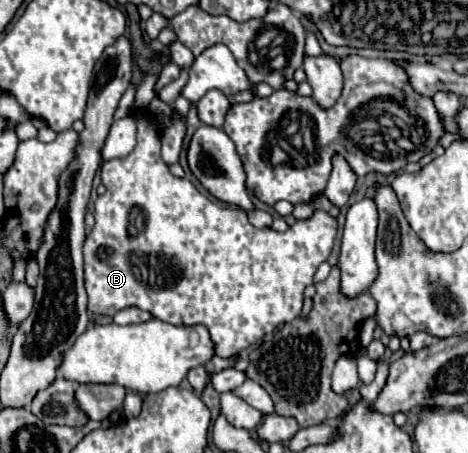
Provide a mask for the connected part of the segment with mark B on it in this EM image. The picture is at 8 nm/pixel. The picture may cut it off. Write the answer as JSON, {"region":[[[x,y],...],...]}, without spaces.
{"region":[[[138,114],[138,118],[140,118],[140,122],[138,122],[138,144],[132,150],[132,154],[126,156],[126,158],[108,160],[108,162],[102,164],[102,184],[106,186],[106,194],[102,198],[98,198],[98,204],[94,208],[96,224],[88,232],[86,242],[82,246],[82,252],[84,252],[84,284],[86,284],[86,294],[88,294],[88,312],[92,312],[92,314],[116,314],[118,310],[136,306],[140,310],[148,310],[156,318],[160,318],[168,324],[174,324],[174,326],[196,326],[196,324],[200,324],[200,326],[208,328],[210,338],[214,342],[216,356],[232,358],[232,356],[240,354],[242,350],[246,350],[248,346],[252,346],[254,342],[258,342],[264,334],[272,332],[276,326],[280,326],[284,322],[290,322],[292,318],[300,316],[302,304],[304,304],[304,288],[308,284],[312,284],[316,268],[330,256],[332,244],[334,244],[334,238],[336,238],[336,230],[338,230],[338,222],[328,212],[314,210],[314,214],[308,220],[298,220],[286,232],[276,232],[272,228],[254,228],[248,222],[246,212],[242,208],[218,206],[218,204],[210,202],[204,194],[200,194],[198,188],[188,178],[176,178],[174,174],[170,174],[168,166],[160,158],[160,132],[158,132],[158,126],[156,126],[154,118],[152,116],[142,116],[142,114]]]}

